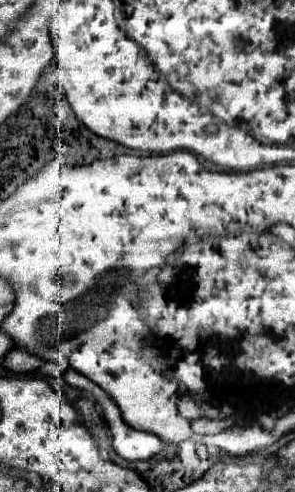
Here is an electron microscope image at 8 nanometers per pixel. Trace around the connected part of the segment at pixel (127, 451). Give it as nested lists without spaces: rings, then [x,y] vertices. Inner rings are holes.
[[[69,368],[65,372],[65,380],[75,388],[89,390],[89,392],[95,394],[97,402],[105,410],[105,420],[109,422],[109,428],[111,428],[111,434],[113,434],[113,448],[121,458],[131,460],[131,462],[133,460],[147,460],[147,458],[151,458],[151,456],[155,456],[155,454],[159,454],[163,450],[165,444],[163,444],[163,440],[159,436],[139,432],[139,430],[131,428],[129,424],[125,424],[125,420],[121,416],[121,410],[117,408],[113,398],[103,388],[99,388],[95,382],[81,376],[73,368]]]

